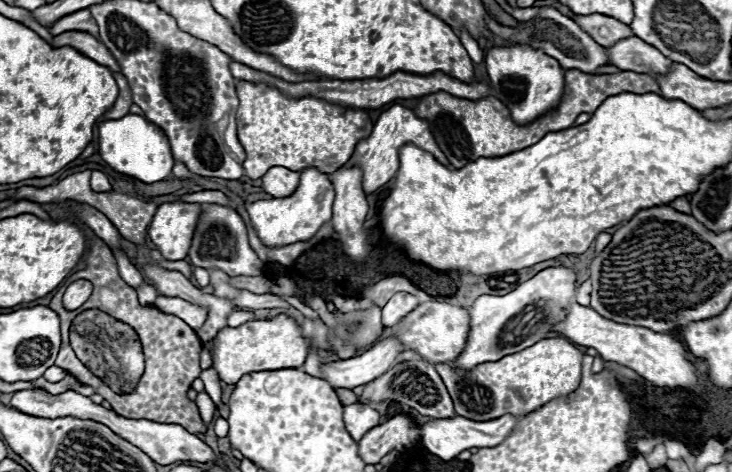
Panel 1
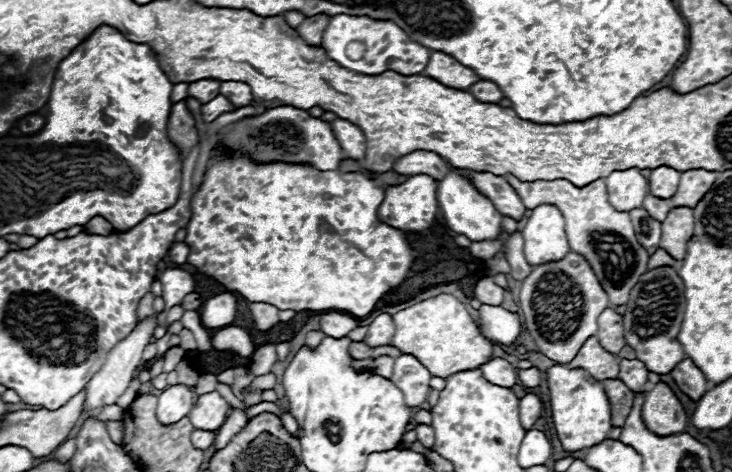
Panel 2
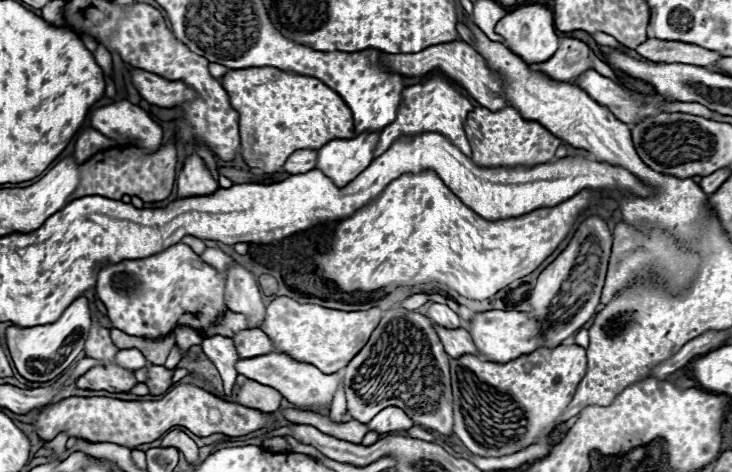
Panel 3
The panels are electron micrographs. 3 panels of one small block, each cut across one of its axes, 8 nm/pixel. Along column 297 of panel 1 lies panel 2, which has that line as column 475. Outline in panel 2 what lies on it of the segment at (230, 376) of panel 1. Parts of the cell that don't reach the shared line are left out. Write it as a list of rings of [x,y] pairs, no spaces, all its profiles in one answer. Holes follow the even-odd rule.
[[[450,294],[426,298],[410,308],[396,312],[392,318],[396,332],[390,344],[404,354],[414,354],[430,370],[432,376],[448,378],[456,372],[474,370],[492,358],[494,344],[486,342],[466,306]]]

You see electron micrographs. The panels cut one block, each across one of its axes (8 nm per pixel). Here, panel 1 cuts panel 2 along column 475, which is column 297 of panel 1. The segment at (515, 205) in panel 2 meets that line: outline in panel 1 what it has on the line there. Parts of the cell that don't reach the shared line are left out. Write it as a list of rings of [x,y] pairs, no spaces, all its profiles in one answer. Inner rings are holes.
[[[274,166],[262,178],[262,188],[274,198],[284,198],[292,194],[292,188],[298,186],[298,172],[292,172],[282,166]]]

